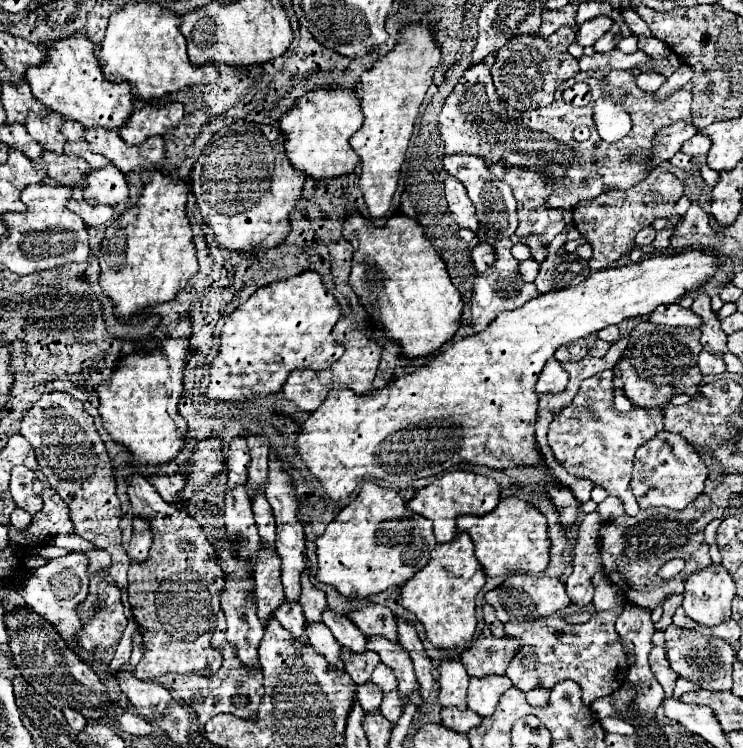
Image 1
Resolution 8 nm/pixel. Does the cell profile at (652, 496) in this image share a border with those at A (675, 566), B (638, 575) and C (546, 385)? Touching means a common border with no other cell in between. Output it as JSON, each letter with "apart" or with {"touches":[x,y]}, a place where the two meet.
{"A":"apart","B":{"touches":[671,508]},"C":"apart"}

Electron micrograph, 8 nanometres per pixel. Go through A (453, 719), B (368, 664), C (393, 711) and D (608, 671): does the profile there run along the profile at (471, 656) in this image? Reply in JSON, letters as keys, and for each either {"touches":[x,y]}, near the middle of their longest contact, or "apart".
{"A":"apart","B":"apart","C":"apart","D":{"touches":[516,653]}}

